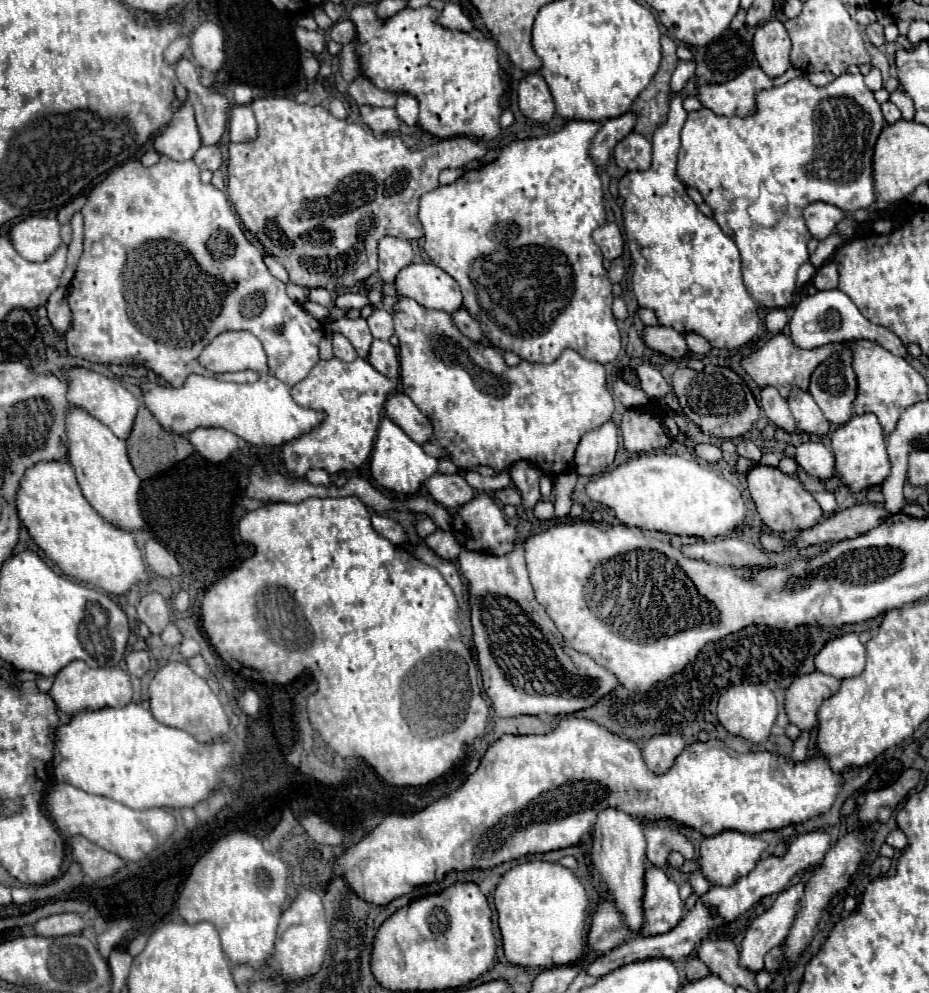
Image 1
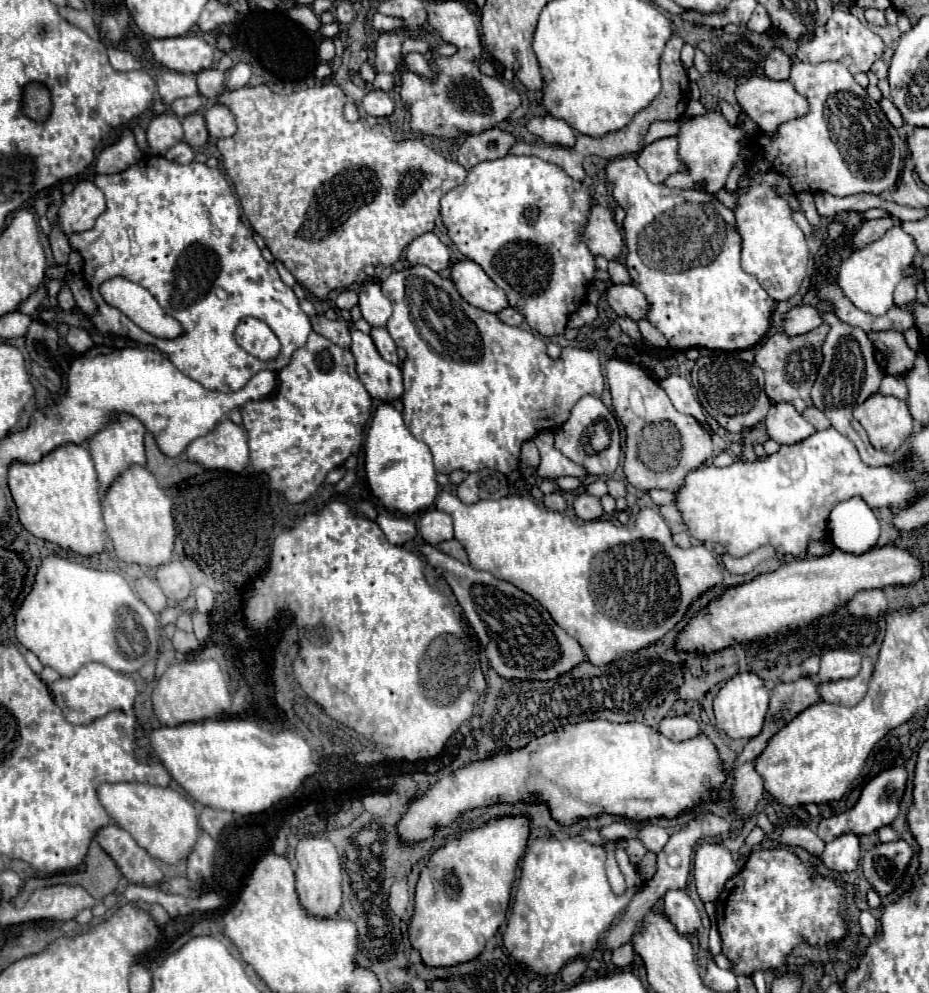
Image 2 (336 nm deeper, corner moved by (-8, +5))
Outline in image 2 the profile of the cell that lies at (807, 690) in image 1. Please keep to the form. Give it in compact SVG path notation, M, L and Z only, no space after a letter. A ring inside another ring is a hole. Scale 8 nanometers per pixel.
M865 661L863 669L857 677L841 679L833 683L821 683L819 693L825 703L839 703L839 705L855 705L859 703L869 687L869 679L873 673L873 661Z

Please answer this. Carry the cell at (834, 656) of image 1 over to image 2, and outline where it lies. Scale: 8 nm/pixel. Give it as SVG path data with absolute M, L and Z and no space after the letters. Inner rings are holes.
M833 649L821 657L821 669L817 673L819 681L837 681L851 679L861 669L861 655L855 651Z

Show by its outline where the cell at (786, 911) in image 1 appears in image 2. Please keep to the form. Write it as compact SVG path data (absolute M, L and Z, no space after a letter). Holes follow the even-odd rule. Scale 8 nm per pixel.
M847 831L837 839L833 839L831 843L827 843L819 859L825 867L843 873L843 871L855 871L859 865L859 857L861 857L859 835Z

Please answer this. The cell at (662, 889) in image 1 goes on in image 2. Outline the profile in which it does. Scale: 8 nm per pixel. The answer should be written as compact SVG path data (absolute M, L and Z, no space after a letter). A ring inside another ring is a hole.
M667 891L663 897L663 913L681 935L691 935L701 927L699 911L685 891Z

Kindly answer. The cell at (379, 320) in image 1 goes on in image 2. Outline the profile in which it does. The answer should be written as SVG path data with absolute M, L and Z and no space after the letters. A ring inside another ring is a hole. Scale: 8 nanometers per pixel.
M367 283L359 293L359 309L371 327L385 327L391 317L391 301L383 295L379 283Z

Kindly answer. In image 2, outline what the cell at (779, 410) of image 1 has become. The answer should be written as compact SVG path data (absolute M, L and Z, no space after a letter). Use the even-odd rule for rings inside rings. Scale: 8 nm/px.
M791 403L771 405L765 425L769 437L779 445L793 445L815 433L815 427L809 425Z

